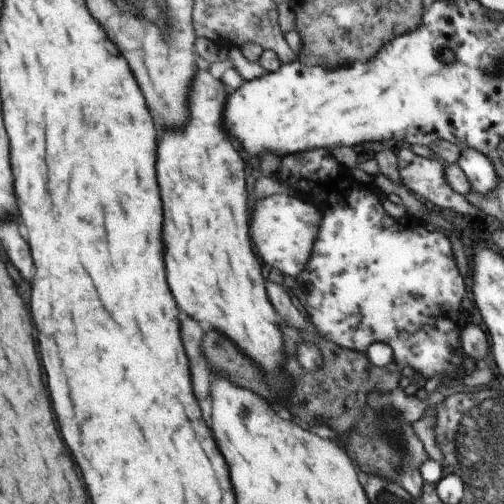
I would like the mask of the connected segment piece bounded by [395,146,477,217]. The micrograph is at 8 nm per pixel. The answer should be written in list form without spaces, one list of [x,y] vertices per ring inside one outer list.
[[[407,146],[396,153],[398,176],[414,195],[425,198],[433,206],[449,208],[470,217],[476,217],[477,209],[455,192],[445,180],[444,164],[437,158],[425,158],[415,154]]]

